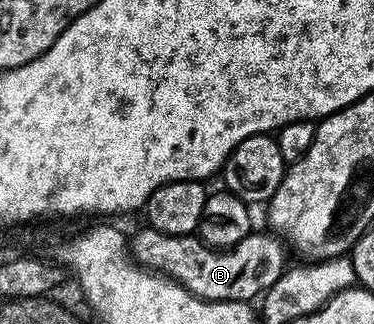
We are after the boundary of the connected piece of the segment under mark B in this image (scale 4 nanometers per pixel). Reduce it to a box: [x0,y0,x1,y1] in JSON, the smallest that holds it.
[129,228,285,302]

